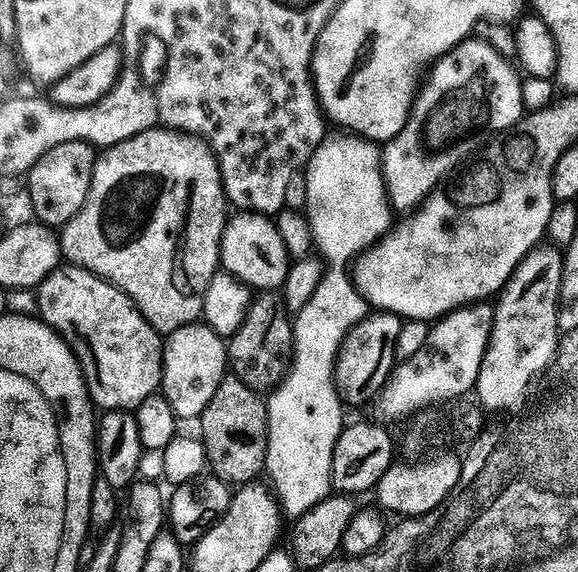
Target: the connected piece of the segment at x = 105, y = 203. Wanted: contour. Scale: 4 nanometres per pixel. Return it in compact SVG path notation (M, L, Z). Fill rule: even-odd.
M170 130L142 132L117 146L106 149L105 156L107 156L105 161L103 158L95 161L93 178L89 186L89 198L85 198L85 206L81 206L77 215L70 222L64 224L61 229L61 252L66 263L85 268L95 276L100 276L101 279L114 284L137 305L139 313L161 334L170 334L181 330L182 327L196 323L203 314L203 295L209 290L209 282L221 268L219 247L223 241L223 232L227 228L229 219L229 201L226 192L223 191L223 179L219 174L219 164L216 163L210 149ZM107 177L115 178L117 185L107 186Z

